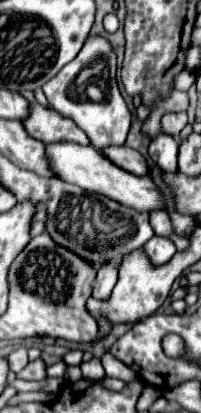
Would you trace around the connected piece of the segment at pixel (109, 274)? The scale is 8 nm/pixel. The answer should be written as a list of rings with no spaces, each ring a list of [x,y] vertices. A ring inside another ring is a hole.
[[[104,263],[96,275],[96,281],[92,283],[92,297],[100,299],[100,301],[108,301],[112,287],[116,285],[118,279],[118,271],[112,263]]]

